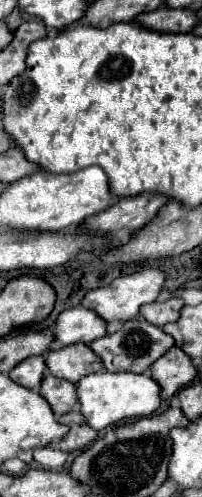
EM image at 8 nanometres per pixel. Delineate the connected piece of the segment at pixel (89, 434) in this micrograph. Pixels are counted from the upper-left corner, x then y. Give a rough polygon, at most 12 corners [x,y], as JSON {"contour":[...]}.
{"contour":[[77,408],[59,422],[71,430],[63,440],[51,444],[65,452],[83,450],[99,438],[97,430],[85,426]]}

